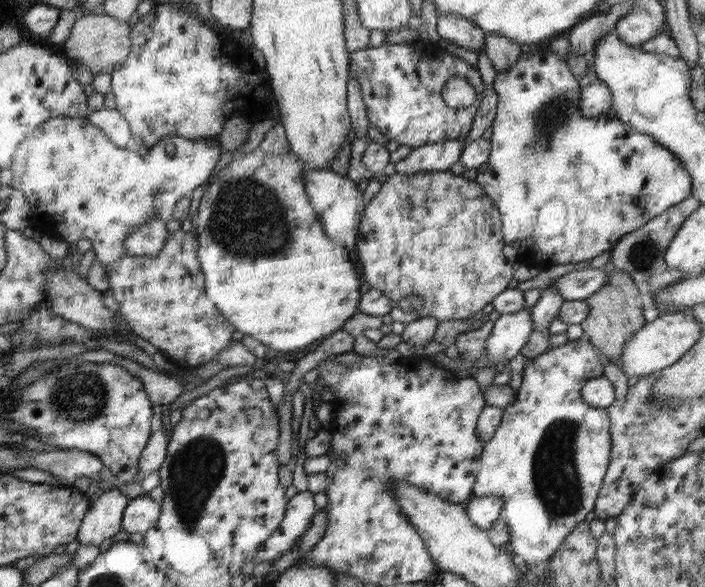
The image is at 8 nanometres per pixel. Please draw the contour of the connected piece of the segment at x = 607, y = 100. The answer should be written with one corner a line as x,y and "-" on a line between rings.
599,79
582,83
579,93
579,110
584,117
597,118
611,115
612,93

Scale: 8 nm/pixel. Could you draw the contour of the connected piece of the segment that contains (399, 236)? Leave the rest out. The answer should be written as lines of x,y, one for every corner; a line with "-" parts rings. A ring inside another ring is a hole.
450,171
402,176
395,173
381,185
378,194
367,201
359,221
354,250
370,288
379,290
396,303
390,312
393,322
406,326
427,317
439,322
467,320
495,300
502,290
506,291
508,282
512,280
512,266
502,254
502,232
499,208
475,181
450,174
-
406,296
418,296
422,300
422,308
405,312
397,303

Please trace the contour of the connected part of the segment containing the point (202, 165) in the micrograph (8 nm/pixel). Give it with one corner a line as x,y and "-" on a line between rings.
57,117
36,128
31,135
19,144
14,162
10,168
14,174
12,188
24,193
36,218
46,226
48,208
48,228
56,232
58,238
69,244
68,254
78,264
81,253
76,243
82,238
92,242
96,260
106,265
128,258
124,248
124,237
138,225
148,222
150,217
160,217
165,223
172,217
176,202
210,180
212,170
222,154
219,137
206,137
191,141
184,137
168,135
154,146
148,147
146,156
140,152
120,148
100,128
92,125
86,118

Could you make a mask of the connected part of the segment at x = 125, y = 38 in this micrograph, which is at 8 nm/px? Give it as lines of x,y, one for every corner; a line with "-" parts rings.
87,12
76,19
70,36
62,47
69,58
76,60
76,64
89,68
94,76
101,75
104,74
103,67
118,70
127,61
133,48
131,33
132,27
128,25
128,21
99,12

